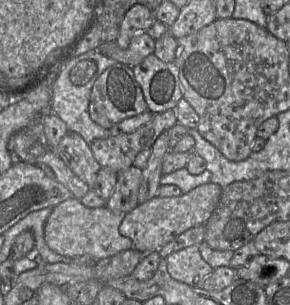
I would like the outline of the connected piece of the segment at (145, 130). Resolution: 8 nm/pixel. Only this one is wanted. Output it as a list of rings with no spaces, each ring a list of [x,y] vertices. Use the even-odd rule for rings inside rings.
[[[174,109],[154,114],[151,121],[136,131],[128,134],[110,136],[108,138],[96,139],[90,144],[94,158],[101,167],[108,167],[115,172],[120,172],[133,165],[136,155],[144,150],[151,149],[157,138],[178,123]]]

